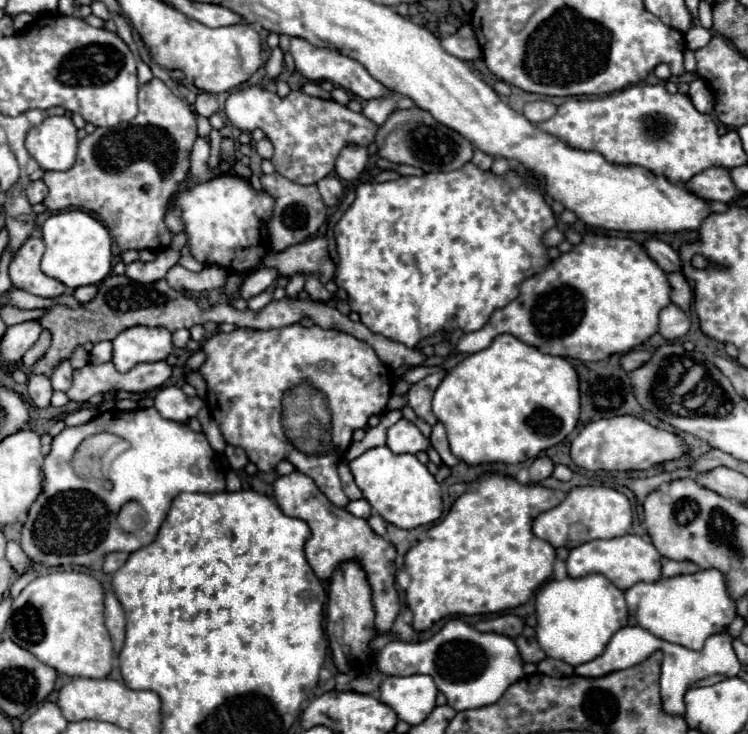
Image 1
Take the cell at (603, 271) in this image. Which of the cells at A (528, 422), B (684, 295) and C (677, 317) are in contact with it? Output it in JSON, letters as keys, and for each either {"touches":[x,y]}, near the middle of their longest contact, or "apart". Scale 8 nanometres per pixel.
{"A":{"touches":[519,340]},"B":{"touches":[669,286]},"C":{"touches":[658,315]}}

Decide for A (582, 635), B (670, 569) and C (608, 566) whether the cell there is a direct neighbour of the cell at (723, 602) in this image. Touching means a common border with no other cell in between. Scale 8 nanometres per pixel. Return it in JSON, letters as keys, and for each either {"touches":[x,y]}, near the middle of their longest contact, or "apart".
{"A":{"touches":[626,604]},"B":{"touches":[681,574]},"C":{"touches":[644,581]}}

